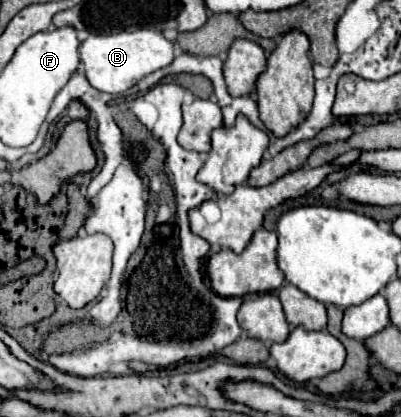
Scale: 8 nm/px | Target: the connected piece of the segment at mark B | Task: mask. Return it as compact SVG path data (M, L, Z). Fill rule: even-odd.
M137 29L121 31L109 35L89 35L79 47L83 71L89 83L103 93L123 93L131 89L145 75L171 65L175 59L173 41L165 39L161 31L155 29Z

